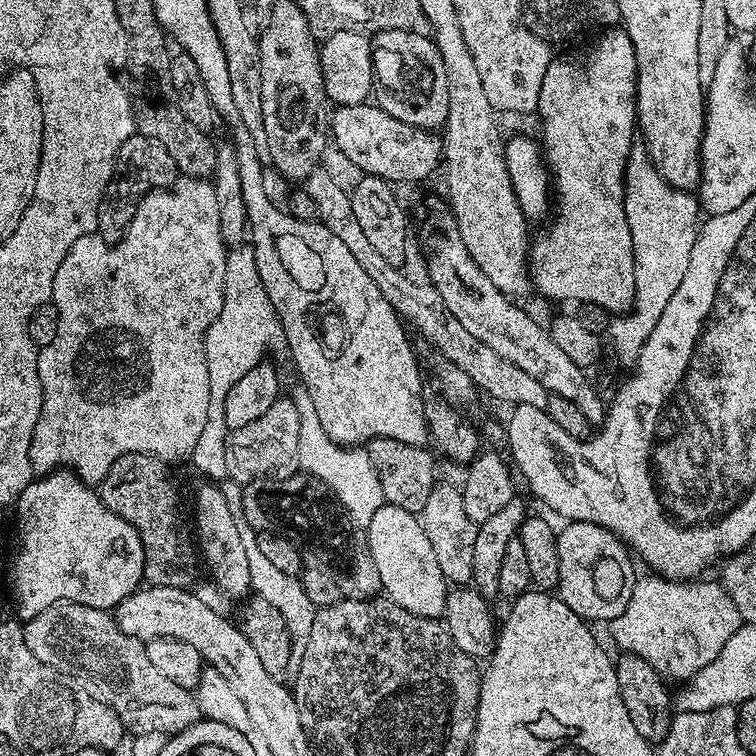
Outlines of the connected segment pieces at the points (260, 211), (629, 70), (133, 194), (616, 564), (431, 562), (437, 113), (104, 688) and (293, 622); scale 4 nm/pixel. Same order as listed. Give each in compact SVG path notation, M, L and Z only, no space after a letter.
M241 126L234 128L230 140L236 147L238 175L242 182L242 197L250 229L250 247L254 250L258 278L262 278L262 286L266 286L266 294L276 311L279 331L288 339L288 352L292 355L293 362L296 363L296 372L300 375L301 382L304 383L301 384L303 391L307 392L310 402L314 402L314 411L318 413L318 422L322 426L322 430L326 430L326 434L334 443L345 446L364 446L375 436L389 436L398 438L402 442L413 442L414 438L420 438L416 436L427 437L428 419L424 413L426 407L424 384L420 381L420 364L416 361L415 354L412 353L412 344L408 341L409 333L406 331L405 325L390 306L390 302L386 302L386 298L382 298L382 290L378 290L378 286L374 286L374 281L366 275L366 270L362 270L362 266L358 266L354 254L350 254L350 249L328 227L315 220L296 220L292 217L292 213L281 205L280 209L278 205L272 204L271 198L268 197L268 188L264 185L264 168L260 165L262 156L252 144L250 130Z
M616 26L605 31L601 40L593 42L589 48L580 48L577 52L564 52L553 55L548 64L546 74L542 78L542 90L540 91L540 106L538 117L544 123L544 140L542 139L542 151L550 173L550 184L554 189L554 215L551 217L552 225L548 228L548 236L540 236L531 241L528 253L528 274L531 277L531 287L542 295L549 296L552 300L576 300L580 304L597 304L602 306L609 314L624 314L633 307L635 302L635 268L634 246L630 234L630 222L626 218L624 209L624 175L628 169L628 159L634 147L634 141L638 136L638 113L636 111L636 51L632 45L632 39L623 27Z
M139 134L126 138L116 154L112 180L102 194L98 214L99 231L108 238L127 232L130 222L136 217L136 209L141 200L153 190L164 190L164 180L172 178L177 181L179 176L177 163L170 158L170 154L166 154L166 150L157 140Z
M573 520L561 533L556 534L558 542L558 595L574 614L584 620L610 622L626 610L630 602L634 575L629 549L610 530L597 524Z
M386 502L378 514L370 518L367 533L370 554L374 558L374 566L378 566L383 595L402 606L402 610L410 610L410 614L443 617L450 585L444 579L442 566L438 566L438 558L430 547L430 538L426 538L419 519L413 513Z
M386 30L375 33L372 41L372 75L375 84L375 99L381 108L394 118L406 122L415 128L429 130L443 129L444 119L448 117L448 79L446 66L442 62L442 54L431 35L420 30Z
M60 603L48 607L34 619L24 624L24 637L30 652L44 665L58 673L75 678L86 694L103 705L110 706L118 714L129 733L141 736L158 732L175 734L186 730L202 716L202 705L189 689L178 686L162 670L157 670L150 662L145 641L122 634L116 625L116 617L107 609L82 606L81 603Z
M227 478L221 480L218 487L222 490L226 506L229 507L230 514L234 517L234 526L237 527L238 534L241 535L242 546L246 549L246 562L250 565L251 589L255 595L264 598L266 602L273 604L281 611L282 616L286 619L287 629L291 632L293 649L303 650L310 640L311 627L317 613L316 606L310 602L303 583L297 577L283 573L263 555L260 546L258 546L258 533L246 522L244 516L243 485L237 483L236 480Z

